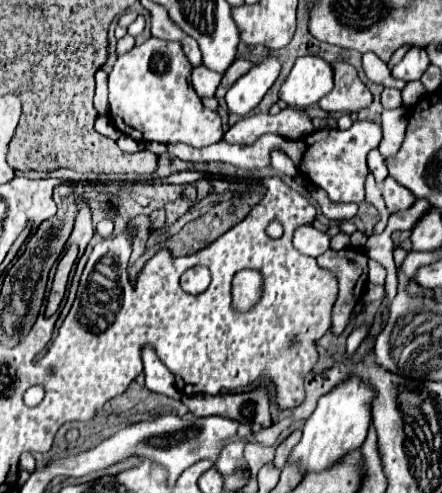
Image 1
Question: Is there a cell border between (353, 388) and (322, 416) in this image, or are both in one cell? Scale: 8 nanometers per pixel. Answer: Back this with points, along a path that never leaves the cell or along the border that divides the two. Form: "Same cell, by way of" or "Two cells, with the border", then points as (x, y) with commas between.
Same cell, by way of (324, 406)

